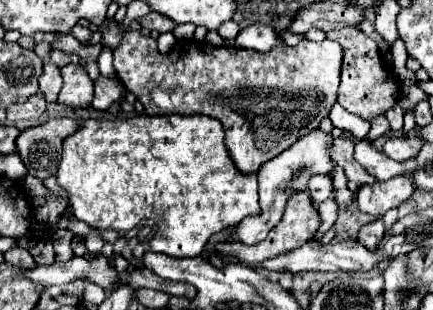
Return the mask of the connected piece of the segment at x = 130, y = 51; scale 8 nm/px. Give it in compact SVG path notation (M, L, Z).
M130 28L114 50L114 70L150 116L204 114L220 120L234 164L252 174L328 118L340 84L342 54L342 46L332 40L302 40L294 48L274 46L270 52L176 40L170 52L160 54L154 38Z

